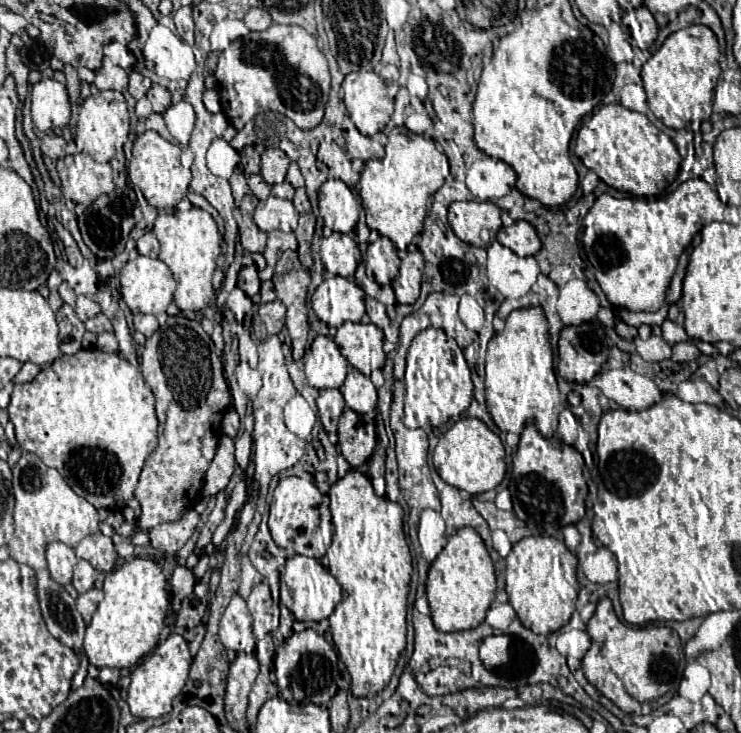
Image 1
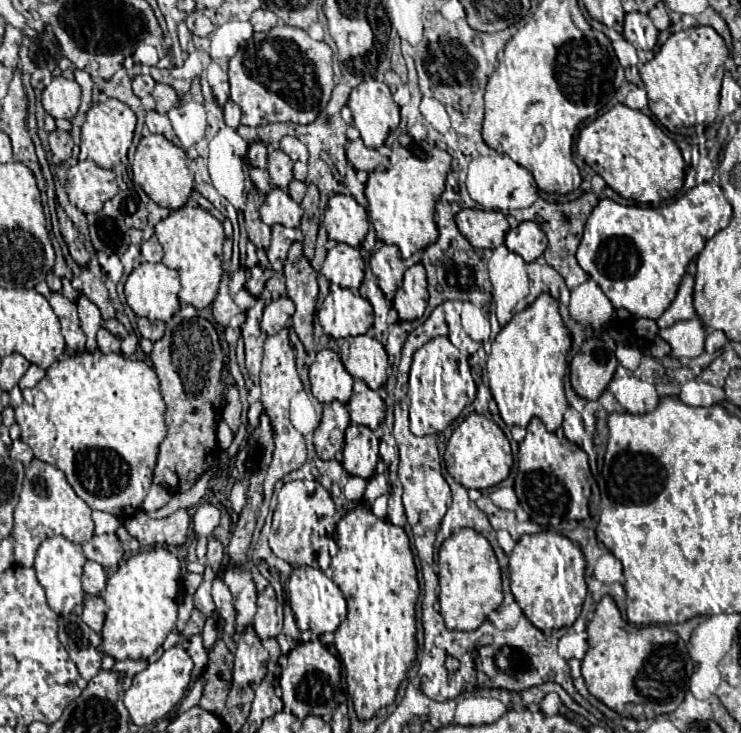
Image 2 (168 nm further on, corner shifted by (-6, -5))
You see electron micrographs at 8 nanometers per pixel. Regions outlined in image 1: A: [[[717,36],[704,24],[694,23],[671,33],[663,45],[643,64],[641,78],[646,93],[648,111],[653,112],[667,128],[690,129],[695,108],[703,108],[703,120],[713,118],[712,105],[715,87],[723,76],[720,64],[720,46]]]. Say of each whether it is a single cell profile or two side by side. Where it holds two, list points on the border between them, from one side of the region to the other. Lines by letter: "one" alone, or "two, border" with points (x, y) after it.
A: one

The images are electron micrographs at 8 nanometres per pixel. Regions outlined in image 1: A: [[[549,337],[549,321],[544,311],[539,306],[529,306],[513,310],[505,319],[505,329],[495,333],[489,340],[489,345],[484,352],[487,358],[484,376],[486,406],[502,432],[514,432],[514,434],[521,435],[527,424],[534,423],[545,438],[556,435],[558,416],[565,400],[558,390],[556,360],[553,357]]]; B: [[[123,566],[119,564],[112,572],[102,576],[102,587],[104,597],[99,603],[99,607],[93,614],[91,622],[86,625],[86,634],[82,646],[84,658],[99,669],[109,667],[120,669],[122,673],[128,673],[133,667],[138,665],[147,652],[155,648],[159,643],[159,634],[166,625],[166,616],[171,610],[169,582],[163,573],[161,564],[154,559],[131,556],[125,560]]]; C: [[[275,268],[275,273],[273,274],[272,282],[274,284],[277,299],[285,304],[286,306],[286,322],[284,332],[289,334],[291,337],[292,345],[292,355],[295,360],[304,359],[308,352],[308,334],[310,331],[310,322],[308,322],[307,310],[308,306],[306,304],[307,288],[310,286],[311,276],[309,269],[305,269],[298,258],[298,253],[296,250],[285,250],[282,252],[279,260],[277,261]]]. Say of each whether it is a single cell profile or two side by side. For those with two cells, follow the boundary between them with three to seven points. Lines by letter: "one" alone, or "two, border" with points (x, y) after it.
A: one
B: one
C: one

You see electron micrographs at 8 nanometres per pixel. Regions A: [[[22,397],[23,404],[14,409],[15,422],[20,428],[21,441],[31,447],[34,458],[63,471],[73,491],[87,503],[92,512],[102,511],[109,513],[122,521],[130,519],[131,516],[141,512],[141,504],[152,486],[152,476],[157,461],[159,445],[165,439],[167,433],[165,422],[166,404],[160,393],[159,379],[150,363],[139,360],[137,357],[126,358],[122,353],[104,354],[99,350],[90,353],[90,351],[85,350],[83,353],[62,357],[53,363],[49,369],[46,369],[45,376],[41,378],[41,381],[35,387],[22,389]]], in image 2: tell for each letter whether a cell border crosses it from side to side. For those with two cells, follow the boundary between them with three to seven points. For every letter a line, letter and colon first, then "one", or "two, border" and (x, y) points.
A: one

